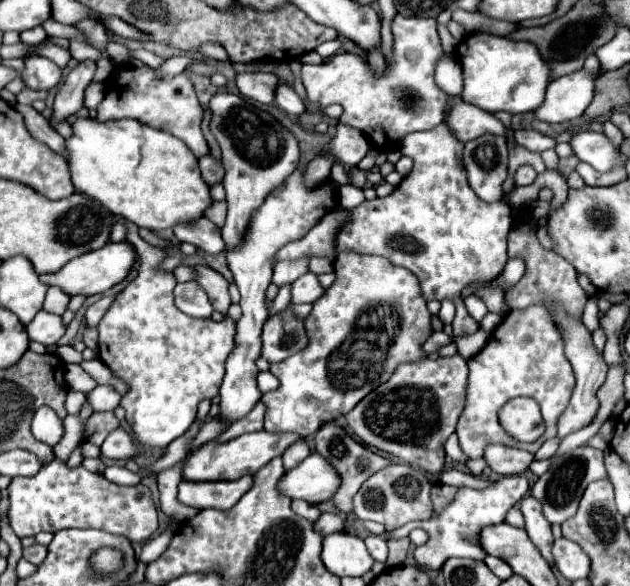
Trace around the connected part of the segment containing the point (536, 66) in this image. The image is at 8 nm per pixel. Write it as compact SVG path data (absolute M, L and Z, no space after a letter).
M476 33L460 41L456 57L462 65L464 77L460 99L464 99L466 103L472 103L490 113L508 111L514 115L534 111L544 101L550 73L546 61L540 57L538 49L532 43L508 41L506 37Z

